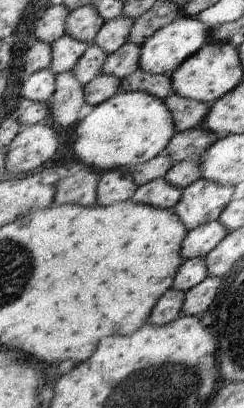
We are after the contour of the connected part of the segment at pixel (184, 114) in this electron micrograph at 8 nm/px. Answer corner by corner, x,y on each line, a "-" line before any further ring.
168,94
163,100
172,115
173,126
176,132
183,132
195,128
207,116
211,104
200,103
186,99
181,95

